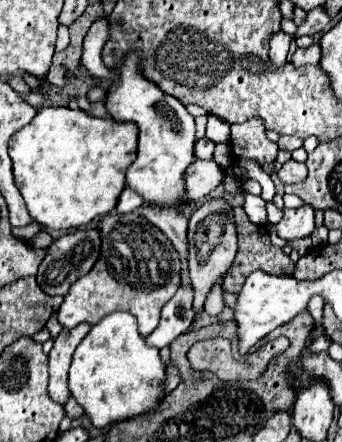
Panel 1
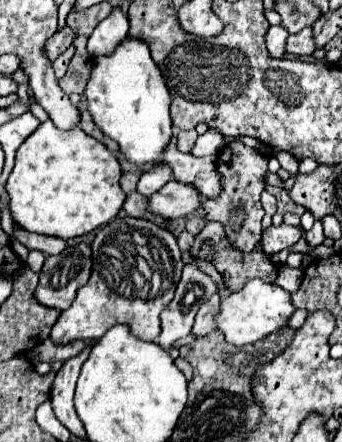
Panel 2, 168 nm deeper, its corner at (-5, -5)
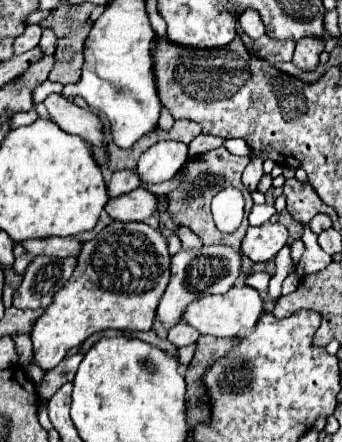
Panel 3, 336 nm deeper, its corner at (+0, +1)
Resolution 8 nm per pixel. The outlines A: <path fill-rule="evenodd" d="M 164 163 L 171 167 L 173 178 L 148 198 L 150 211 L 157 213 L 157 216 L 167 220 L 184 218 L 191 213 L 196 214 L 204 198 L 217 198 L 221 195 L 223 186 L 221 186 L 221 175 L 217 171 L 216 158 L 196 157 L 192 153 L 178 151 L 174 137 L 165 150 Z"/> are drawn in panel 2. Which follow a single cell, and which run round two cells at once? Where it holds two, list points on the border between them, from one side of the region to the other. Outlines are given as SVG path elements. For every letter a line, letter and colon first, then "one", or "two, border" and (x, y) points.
A: two, border (173, 178), (193, 184), (204, 197)

